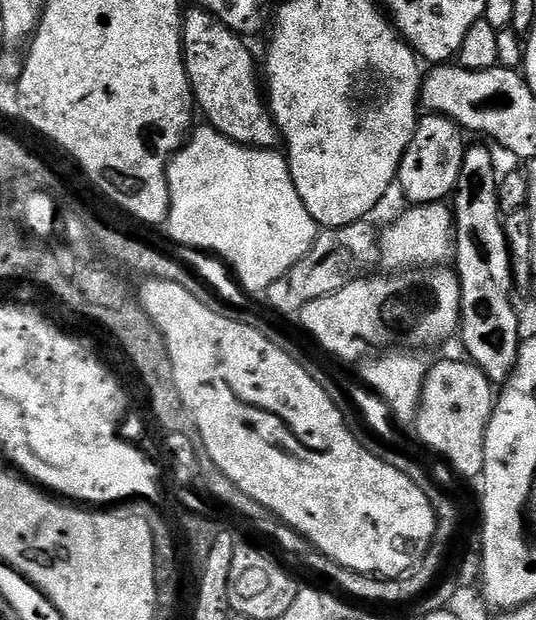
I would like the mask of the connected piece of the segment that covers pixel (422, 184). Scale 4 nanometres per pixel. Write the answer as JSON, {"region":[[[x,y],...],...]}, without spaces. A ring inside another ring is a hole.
{"region":[[[439,113],[420,116],[413,139],[399,164],[397,178],[398,188],[403,188],[412,206],[443,203],[454,194],[457,175],[461,175],[461,159],[465,148],[463,137],[464,130],[459,128],[458,123]]]}

